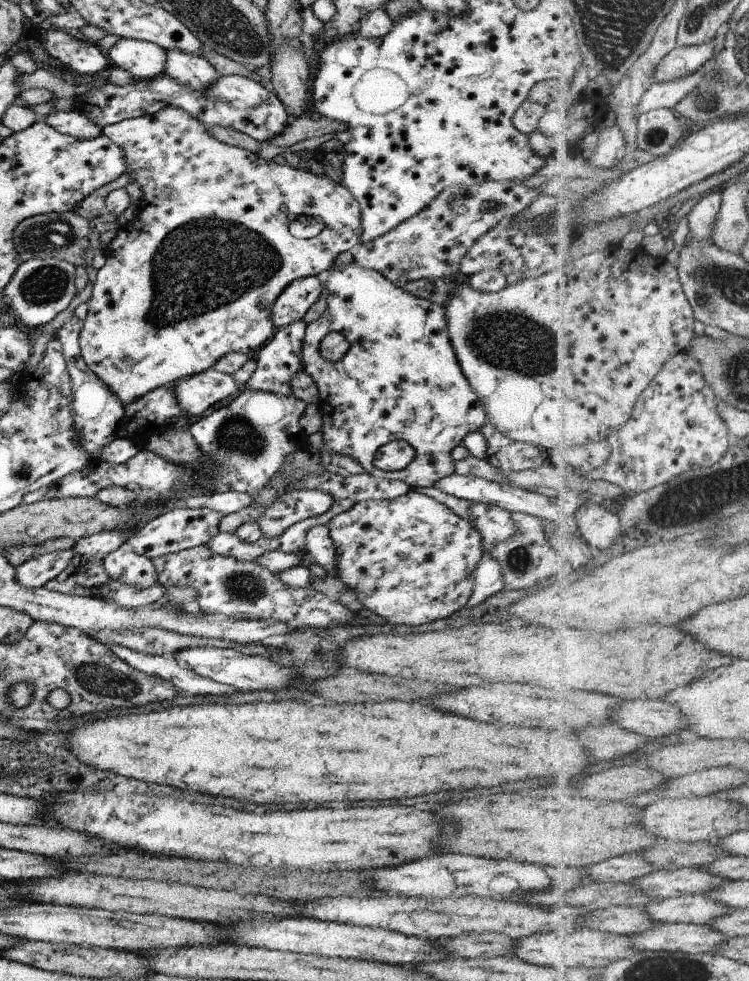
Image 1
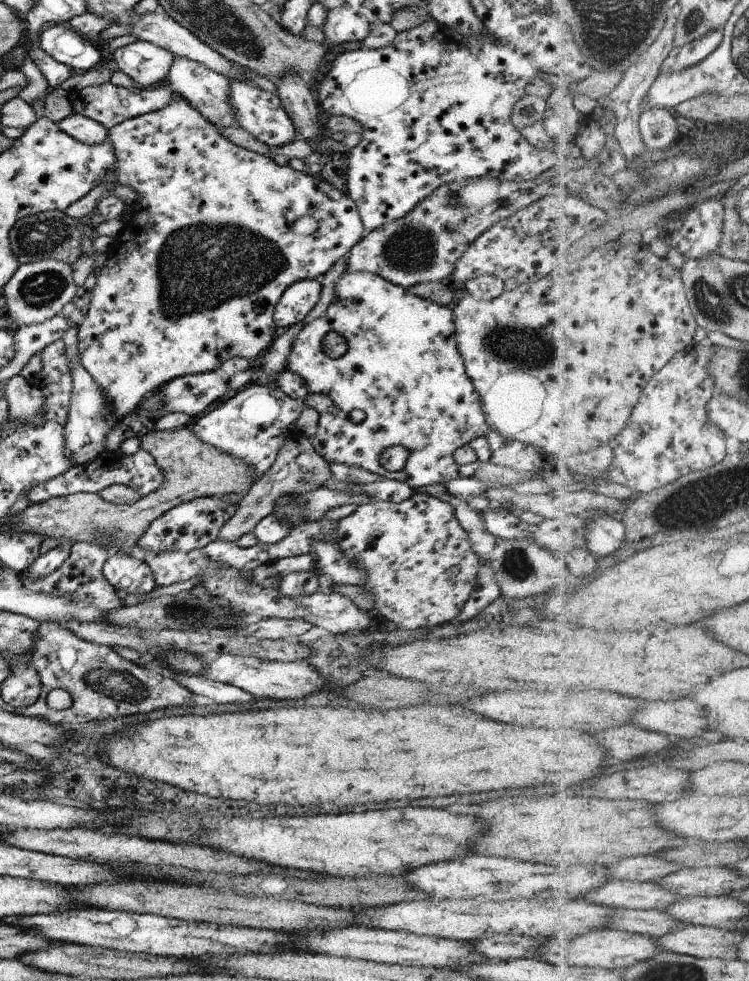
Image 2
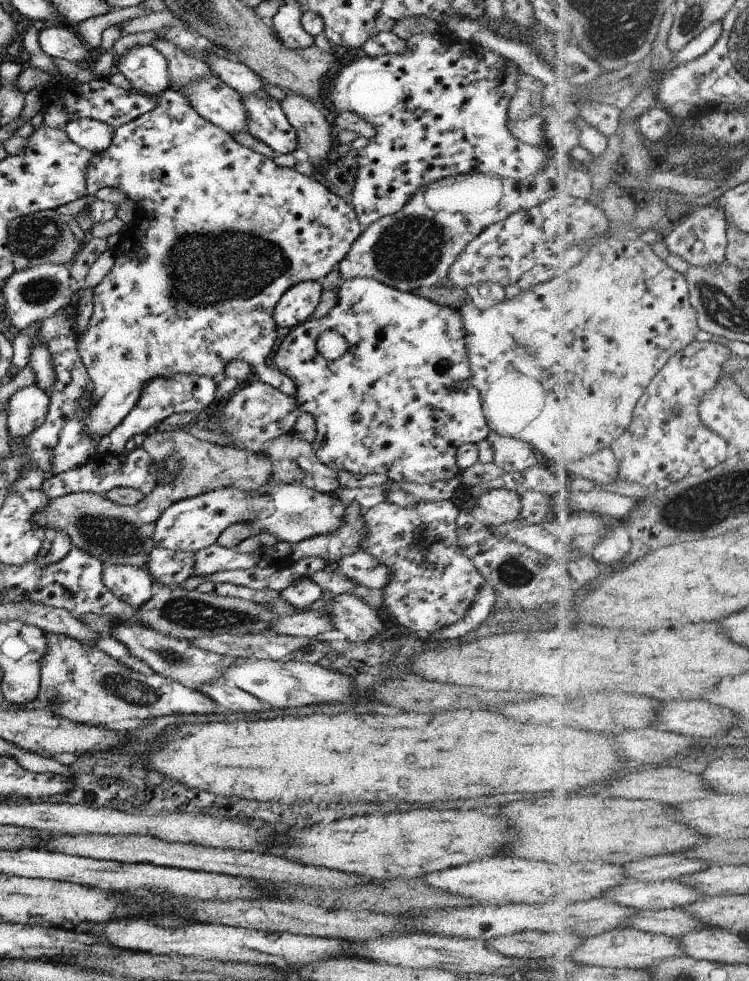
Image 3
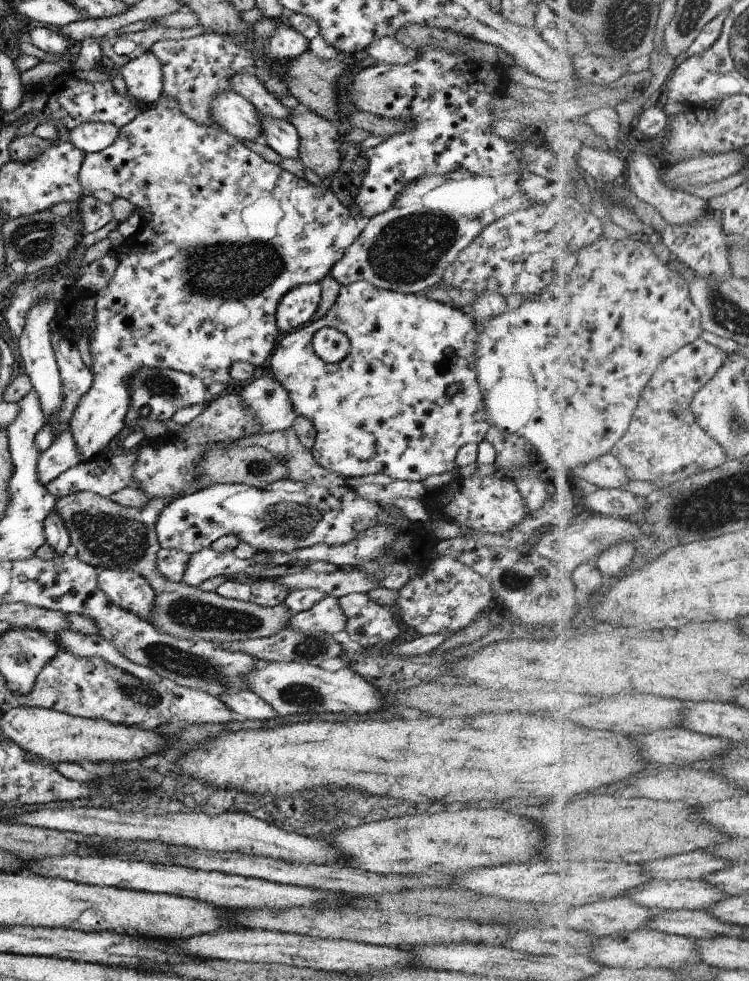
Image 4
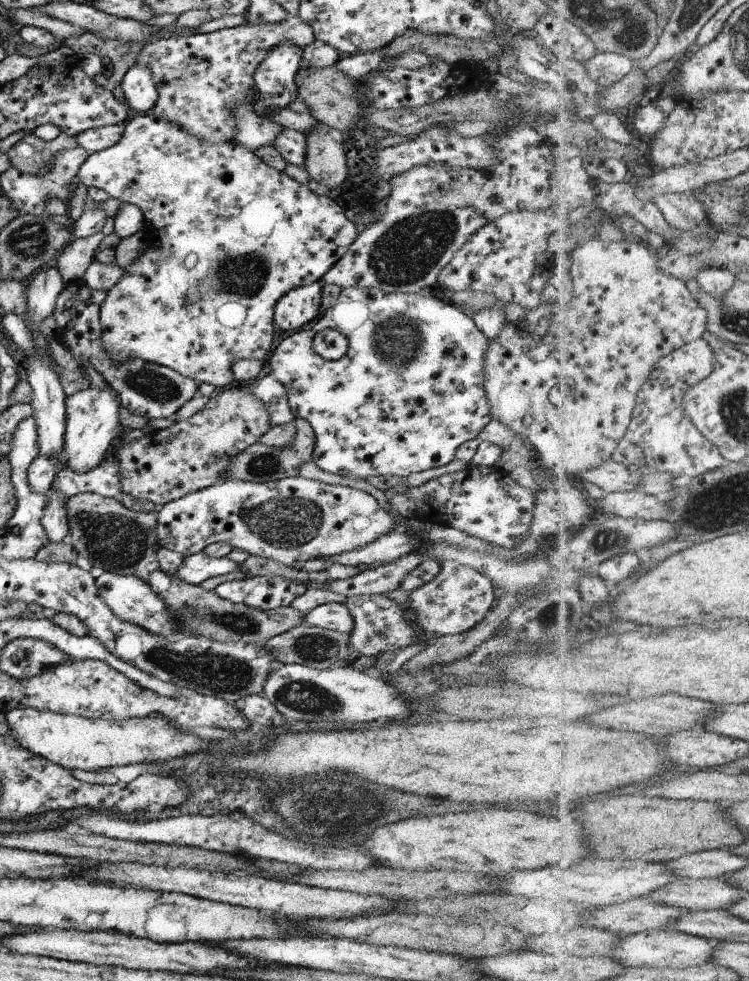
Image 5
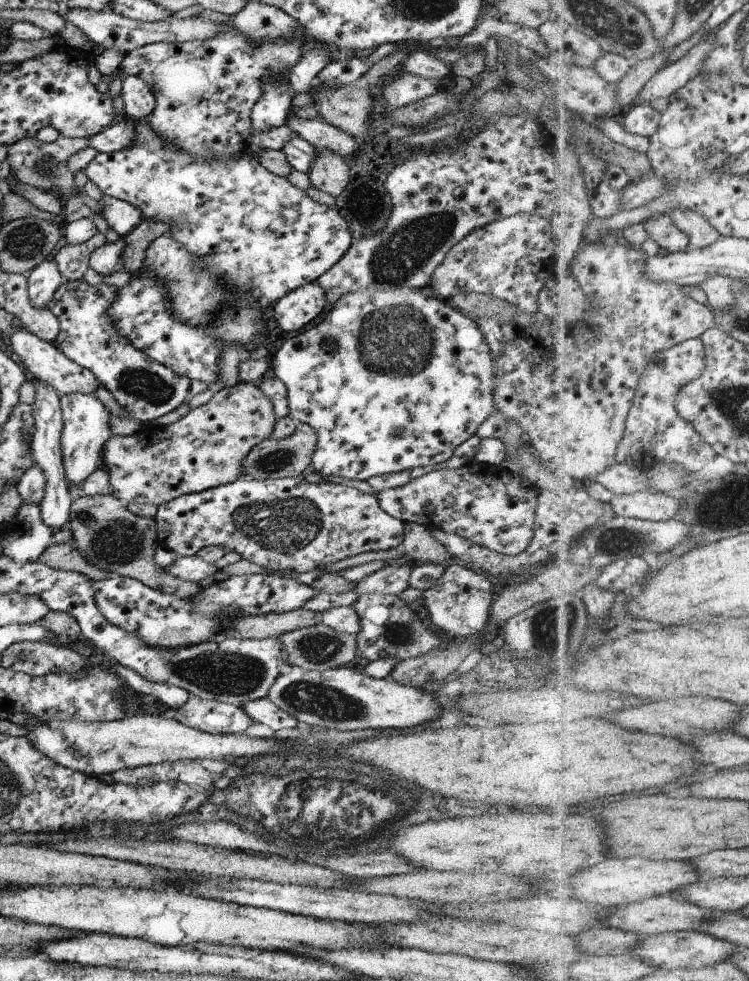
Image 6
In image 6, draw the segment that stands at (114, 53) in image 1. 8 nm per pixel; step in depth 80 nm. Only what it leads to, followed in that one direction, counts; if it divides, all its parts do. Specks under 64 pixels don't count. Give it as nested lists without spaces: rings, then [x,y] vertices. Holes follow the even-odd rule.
[[[124,76],[121,81],[122,115],[133,122],[144,121],[154,108],[154,97],[149,86],[137,76]]]

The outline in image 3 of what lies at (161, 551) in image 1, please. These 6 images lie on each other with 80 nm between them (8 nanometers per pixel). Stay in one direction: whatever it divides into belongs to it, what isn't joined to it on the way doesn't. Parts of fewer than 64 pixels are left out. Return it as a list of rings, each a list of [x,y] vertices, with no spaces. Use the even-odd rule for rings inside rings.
[[[277,484],[273,486],[267,494],[259,494],[259,492],[241,492],[237,488],[217,488],[211,492],[203,492],[199,496],[179,500],[165,508],[155,524],[153,524],[153,534],[149,540],[153,540],[151,544],[155,544],[155,548],[163,548],[180,552],[197,553],[203,548],[216,543],[217,536],[231,526],[231,524],[249,524],[251,535],[259,535],[259,532],[267,532],[273,534],[273,538],[277,538],[278,542],[286,544],[296,544],[299,540],[311,538],[311,536],[319,536],[319,534],[331,534],[335,532],[341,525],[341,518],[345,512],[345,504],[331,493],[315,492],[311,488],[305,488],[299,484]]]

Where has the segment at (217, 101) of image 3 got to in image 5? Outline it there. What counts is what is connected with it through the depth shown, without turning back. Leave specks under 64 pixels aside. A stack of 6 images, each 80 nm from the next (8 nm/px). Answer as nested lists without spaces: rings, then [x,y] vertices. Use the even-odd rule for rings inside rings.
[[[234,105],[230,109],[236,124],[233,139],[248,152],[254,153],[260,147],[272,147],[282,127],[275,122],[258,118],[251,105]]]

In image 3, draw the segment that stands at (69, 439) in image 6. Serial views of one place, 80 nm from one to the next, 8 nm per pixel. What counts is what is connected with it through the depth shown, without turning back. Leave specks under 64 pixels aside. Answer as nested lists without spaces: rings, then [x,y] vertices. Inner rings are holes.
[[[167,88],[156,98],[157,106],[153,110],[126,124],[121,124],[113,130],[109,147],[105,148],[101,154],[93,156],[85,170],[85,193],[91,199],[101,188],[118,188],[121,192],[126,193],[129,199],[133,200],[139,197],[135,204],[143,206],[143,208],[139,208],[141,212],[137,212],[137,218],[133,218],[128,226],[118,234],[119,240],[111,250],[113,266],[93,288],[93,298],[91,298],[93,312],[87,322],[87,328],[81,334],[75,334],[75,346],[79,358],[81,358],[81,364],[87,372],[91,392],[89,412],[85,410],[81,422],[83,422],[83,432],[91,440],[96,441],[101,436],[109,434],[117,424],[121,423],[121,420],[137,404],[141,388],[149,380],[155,380],[157,376],[189,374],[217,378],[219,374],[223,374],[225,364],[233,360],[241,360],[253,369],[261,382],[269,384],[286,396],[294,397],[293,382],[269,364],[270,357],[273,355],[271,350],[273,350],[273,344],[277,338],[276,325],[272,316],[273,308],[281,299],[283,292],[291,286],[304,281],[317,281],[326,276],[331,268],[334,268],[345,257],[351,244],[357,240],[363,229],[355,217],[353,208],[339,196],[331,194],[319,176],[303,176],[293,168],[279,167],[272,159],[237,144],[227,132],[203,120],[179,92]]]

